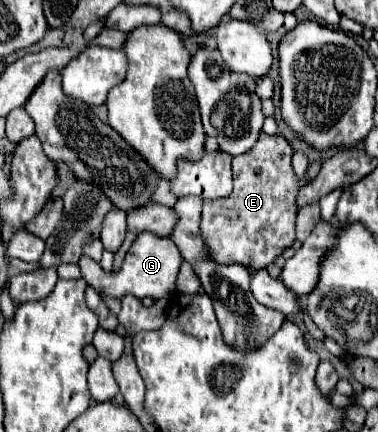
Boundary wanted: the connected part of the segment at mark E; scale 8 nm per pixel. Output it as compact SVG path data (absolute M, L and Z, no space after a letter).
M260 133L256 145L244 153L232 159L232 173L234 173L234 191L220 199L220 201L204 201L202 209L202 237L206 245L210 247L210 255L218 263L240 263L248 269L264 269L268 267L278 255L282 255L288 247L292 247L296 239L294 223L296 223L296 195L302 185L312 181L322 163L310 161L306 175L300 179L292 171L292 147L284 137L272 137L266 133Z

